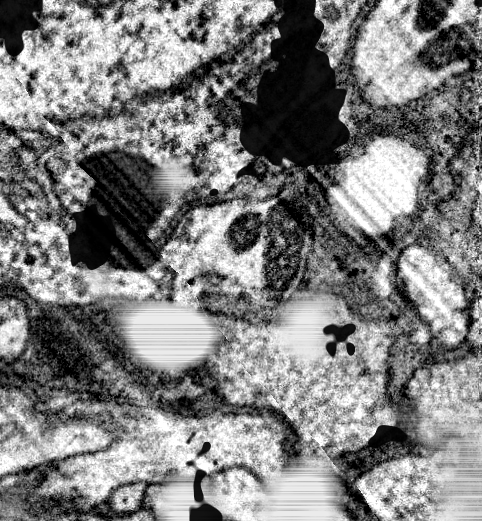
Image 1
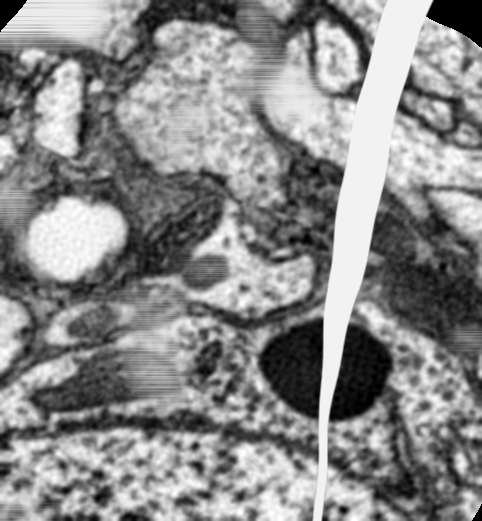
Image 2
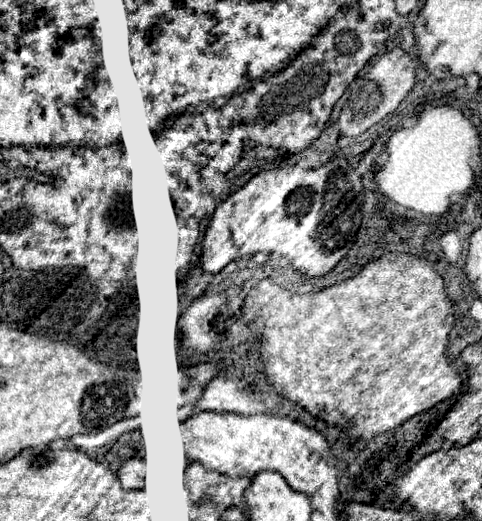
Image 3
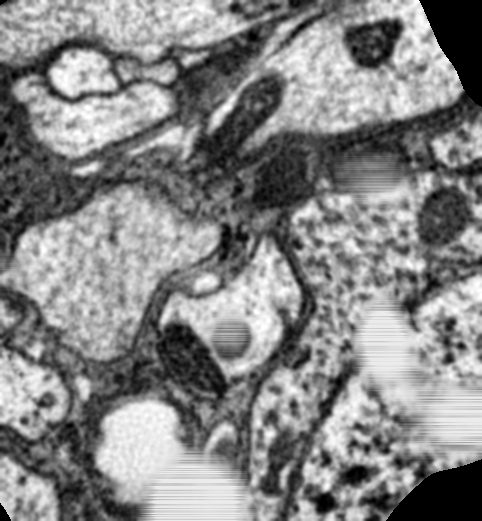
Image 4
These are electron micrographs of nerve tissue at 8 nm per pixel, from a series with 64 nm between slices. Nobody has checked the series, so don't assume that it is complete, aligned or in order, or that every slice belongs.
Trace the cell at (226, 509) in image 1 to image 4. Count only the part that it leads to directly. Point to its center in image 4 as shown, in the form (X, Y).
(75, 70)

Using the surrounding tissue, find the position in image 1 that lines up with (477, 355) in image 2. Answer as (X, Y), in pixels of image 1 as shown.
(28, 307)

